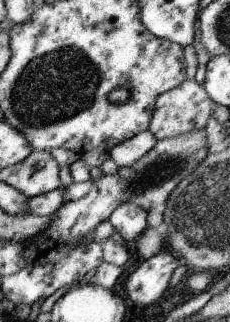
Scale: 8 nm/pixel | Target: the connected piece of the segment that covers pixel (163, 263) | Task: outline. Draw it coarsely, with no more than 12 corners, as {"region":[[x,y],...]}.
{"region":[[168,250],[140,262],[125,290],[135,306],[165,291],[180,260]]}

